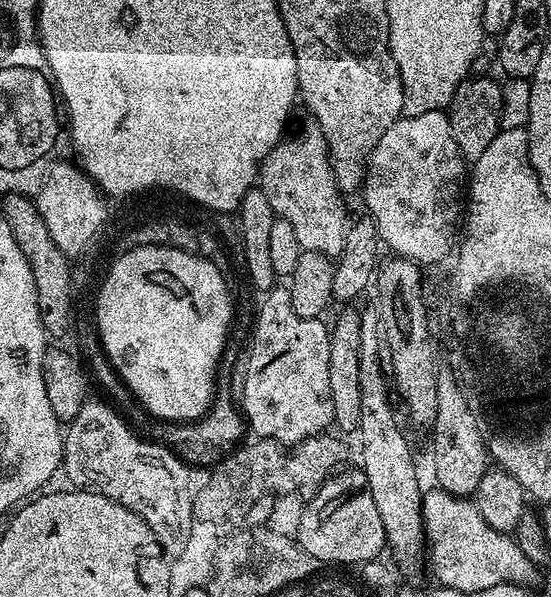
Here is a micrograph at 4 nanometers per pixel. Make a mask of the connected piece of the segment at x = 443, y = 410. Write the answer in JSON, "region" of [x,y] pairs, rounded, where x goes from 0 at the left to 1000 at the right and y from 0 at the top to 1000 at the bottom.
{"region":[[[800,623],[795,630],[795,688],[784,725],[784,786],[791,791],[789,811],[826,832],[855,834],[864,824],[875,796],[889,784],[889,764],[880,720],[871,720],[871,705],[860,687],[849,680],[844,647],[817,626]]]}

